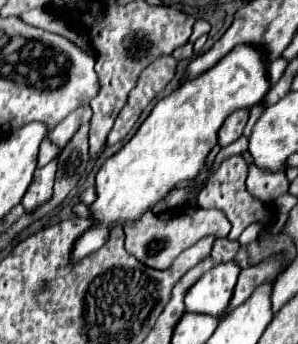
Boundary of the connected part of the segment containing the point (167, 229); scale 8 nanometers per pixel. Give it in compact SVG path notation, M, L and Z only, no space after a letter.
M178 205L160 215L154 215L148 211L148 215L144 215L144 219L140 219L140 223L132 223L132 225L124 227L126 249L138 261L142 261L144 265L148 265L152 269L168 269L172 265L172 261L184 249L192 247L194 243L198 243L200 239L204 239L208 235L226 237L228 231L230 231L230 223L222 211L216 211L216 209L204 211L196 205Z

